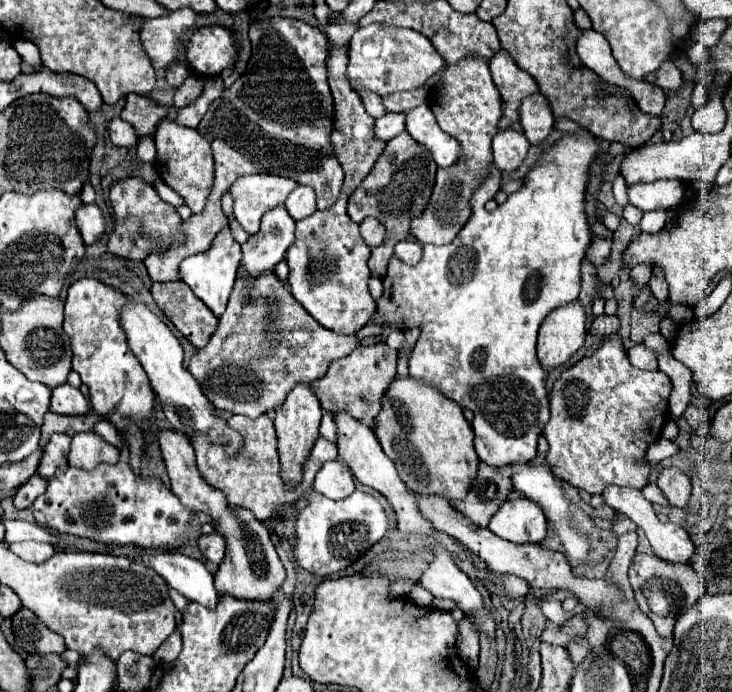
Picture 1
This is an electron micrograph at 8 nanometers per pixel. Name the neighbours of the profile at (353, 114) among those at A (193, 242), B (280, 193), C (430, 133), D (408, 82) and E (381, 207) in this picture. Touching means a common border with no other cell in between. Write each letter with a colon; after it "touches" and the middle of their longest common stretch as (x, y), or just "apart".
A: touches (332, 120)
B: apart
C: apart
D: touches (346, 73)
E: touches (370, 170)

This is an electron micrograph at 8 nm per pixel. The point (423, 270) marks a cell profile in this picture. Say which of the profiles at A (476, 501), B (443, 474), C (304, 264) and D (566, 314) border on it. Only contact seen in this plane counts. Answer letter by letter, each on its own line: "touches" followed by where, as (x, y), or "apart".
A: touches (494, 466)
B: touches (436, 389)
C: touches (369, 319)
D: touches (539, 329)

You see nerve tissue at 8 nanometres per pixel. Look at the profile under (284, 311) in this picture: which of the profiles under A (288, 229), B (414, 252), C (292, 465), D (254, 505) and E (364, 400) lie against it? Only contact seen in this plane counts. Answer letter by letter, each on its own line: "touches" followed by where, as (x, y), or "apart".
A: touches (254, 276)
B: apart
C: touches (290, 391)
D: touches (250, 417)
E: touches (334, 362)

